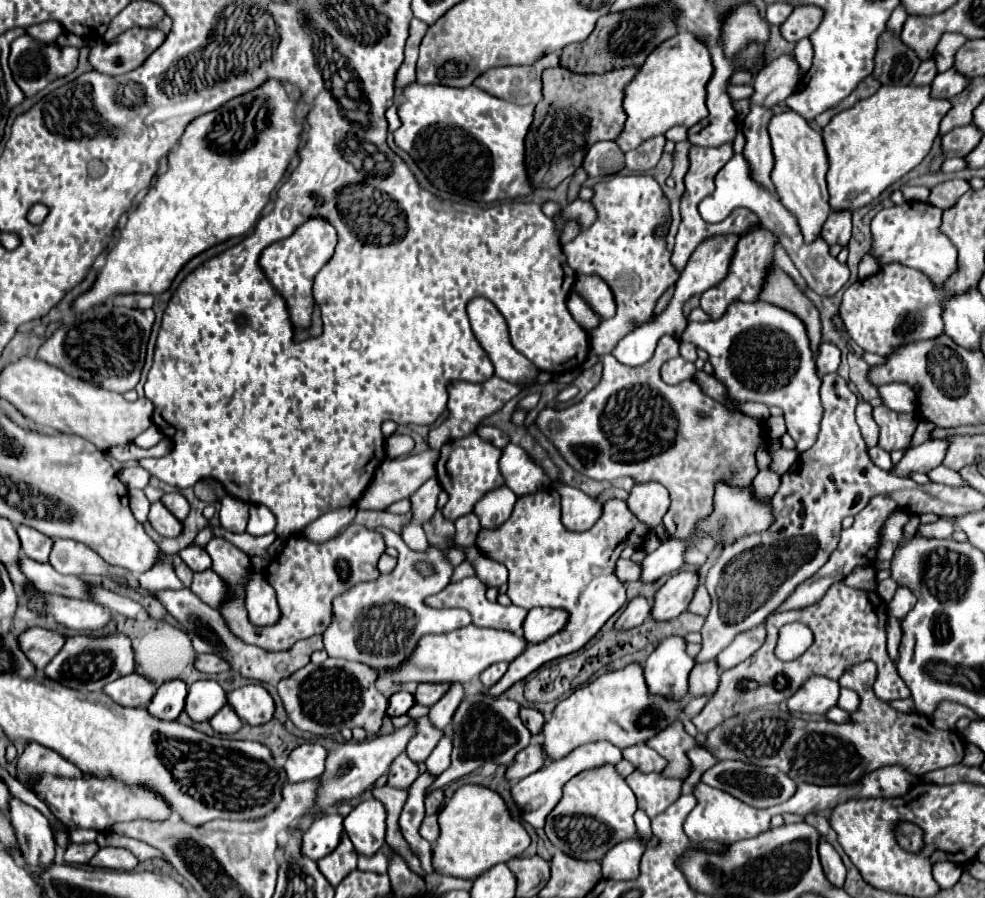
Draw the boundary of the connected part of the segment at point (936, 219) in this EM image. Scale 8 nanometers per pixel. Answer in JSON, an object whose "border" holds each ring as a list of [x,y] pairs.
{"border":[[[904,201],[902,205],[882,209],[872,219],[870,253],[880,261],[880,265],[898,261],[902,265],[920,269],[936,285],[942,285],[956,271],[958,253],[956,253],[956,247],[950,243],[950,239],[940,235],[940,221],[942,221],[942,211],[922,201]]]}

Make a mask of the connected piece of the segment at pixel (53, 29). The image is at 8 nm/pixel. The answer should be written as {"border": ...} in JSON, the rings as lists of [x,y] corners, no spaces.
{"border":[[[48,21],[48,23],[40,23],[40,25],[32,25],[26,29],[26,33],[30,37],[36,37],[38,41],[44,43],[54,43],[58,39],[58,35],[62,33],[62,27],[58,21]]]}

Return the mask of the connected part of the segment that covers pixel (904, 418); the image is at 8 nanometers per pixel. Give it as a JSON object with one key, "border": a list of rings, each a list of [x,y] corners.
{"border":[[[874,407],[874,421],[882,429],[880,447],[886,451],[902,449],[906,451],[910,447],[912,435],[916,431],[916,419],[910,413],[896,413],[888,407]]]}

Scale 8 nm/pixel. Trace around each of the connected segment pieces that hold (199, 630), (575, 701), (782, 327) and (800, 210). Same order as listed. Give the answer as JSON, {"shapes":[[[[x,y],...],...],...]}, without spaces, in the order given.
{"shapes":[[[[162,589],[160,593],[152,593],[164,607],[166,611],[182,625],[182,629],[186,631],[186,635],[190,635],[192,639],[192,645],[198,653],[216,653],[220,657],[224,657],[234,671],[238,671],[242,677],[246,679],[258,679],[258,681],[264,681],[264,683],[278,683],[280,679],[288,677],[290,673],[298,671],[300,667],[308,665],[310,661],[310,655],[314,651],[320,651],[322,649],[322,635],[316,635],[316,637],[308,637],[308,639],[302,639],[298,641],[292,649],[288,651],[278,651],[278,653],[270,653],[270,651],[264,651],[260,647],[254,647],[254,645],[246,645],[242,643],[238,637],[234,637],[228,627],[224,625],[224,619],[220,617],[220,613],[216,609],[212,609],[210,605],[204,605],[204,601],[200,601],[200,597],[196,597],[192,593],[192,589],[178,589],[178,591],[172,591],[172,589]]],[[[630,663],[624,669],[600,675],[596,681],[578,687],[568,699],[560,701],[554,709],[554,717],[546,721],[542,729],[544,749],[548,759],[566,757],[576,747],[600,739],[608,739],[612,745],[626,749],[652,739],[670,723],[680,721],[682,709],[684,701],[668,701],[666,697],[656,697],[648,693],[642,665]]],[[[766,301],[756,303],[734,303],[728,307],[724,317],[718,321],[706,321],[706,323],[688,323],[682,337],[682,341],[694,343],[698,349],[704,349],[708,353],[708,361],[714,367],[714,377],[722,381],[728,387],[728,395],[740,403],[744,401],[762,401],[764,405],[780,407],[784,411],[788,435],[796,441],[796,451],[804,453],[816,443],[820,421],[822,421],[822,403],[820,403],[820,379],[816,375],[816,363],[814,355],[810,351],[810,341],[804,329],[804,323]]],[[[786,111],[782,115],[774,115],[770,121],[770,139],[772,139],[772,153],[774,153],[774,169],[772,169],[772,183],[784,207],[798,217],[800,231],[806,243],[816,241],[822,237],[822,225],[828,219],[832,207],[828,203],[828,157],[824,151],[822,137],[808,127],[806,119],[794,111]]]]}

